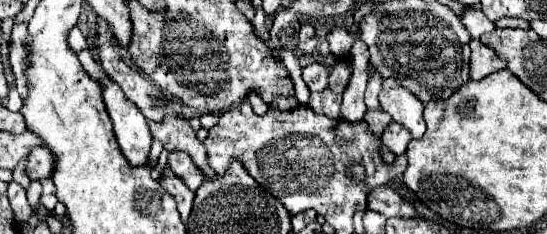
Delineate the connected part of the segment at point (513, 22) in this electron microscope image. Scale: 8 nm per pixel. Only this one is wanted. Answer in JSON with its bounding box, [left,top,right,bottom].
[495,17,530,29]

